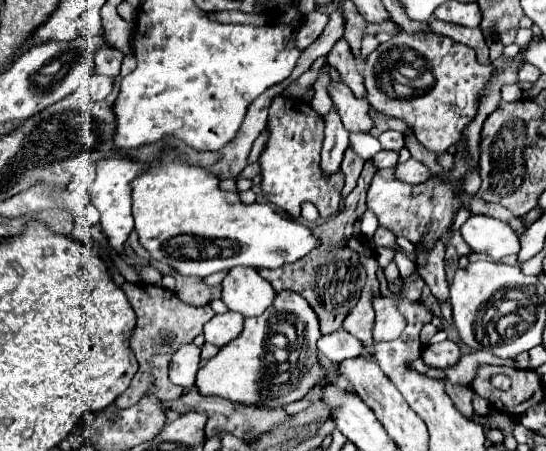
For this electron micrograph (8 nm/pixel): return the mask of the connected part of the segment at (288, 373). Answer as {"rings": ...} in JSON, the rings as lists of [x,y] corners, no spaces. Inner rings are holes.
{"rings":[[[277,291],[275,295],[275,301],[273,305],[259,317],[247,317],[245,323],[243,323],[243,331],[239,333],[239,337],[235,337],[231,343],[227,343],[225,347],[219,349],[219,353],[207,361],[205,367],[199,369],[197,373],[197,381],[195,385],[205,385],[205,393],[207,395],[219,395],[219,397],[225,397],[233,403],[243,403],[243,405],[267,405],[267,407],[281,407],[283,403],[291,403],[291,401],[299,401],[303,399],[303,395],[309,391],[309,387],[313,385],[319,385],[327,373],[319,367],[317,359],[315,359],[315,353],[317,353],[317,347],[315,347],[315,341],[321,337],[321,331],[319,331],[319,317],[315,315],[315,311],[307,305],[307,301],[303,301],[303,297],[295,291]],[[281,313],[295,313],[299,317],[299,361],[295,363],[287,363],[287,367],[281,371],[281,365],[279,369],[273,367],[275,363],[271,363],[271,359],[267,357],[269,355],[269,345],[267,345],[267,339],[271,335],[271,323],[277,321],[277,315]],[[263,375],[271,377],[269,381],[263,381]]]}

